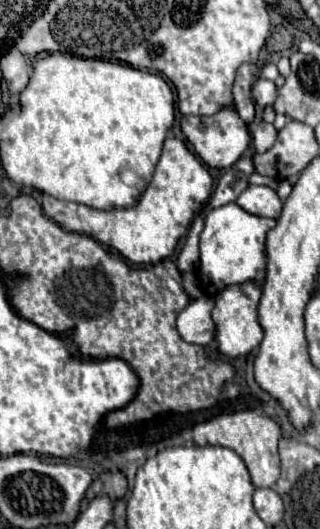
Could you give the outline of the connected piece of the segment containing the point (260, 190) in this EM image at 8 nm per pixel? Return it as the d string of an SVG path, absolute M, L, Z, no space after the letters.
M248 185L236 203L252 215L266 217L266 185Z

